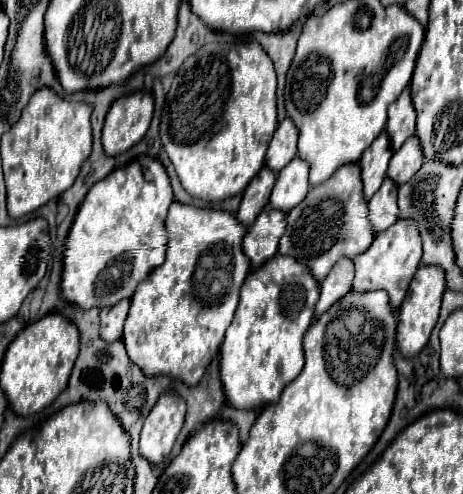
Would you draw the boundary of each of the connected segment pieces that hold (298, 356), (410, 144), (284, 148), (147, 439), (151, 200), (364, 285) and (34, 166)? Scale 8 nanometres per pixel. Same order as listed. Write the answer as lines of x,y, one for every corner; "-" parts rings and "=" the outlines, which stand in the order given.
276,254
260,270
252,270
240,290
240,302
220,346
220,378
224,396
234,408
254,410
278,402
284,386
304,368
302,338
314,320
318,282
294,258
=
410,136
402,148
398,152
394,152
394,156
390,158
390,166
388,166
388,178
394,180
398,186
406,184
422,166
422,150
418,144
416,136
=
286,118
278,124
268,152
266,152
266,166
274,170
276,174
296,156
296,142
298,142
298,130
294,128
294,122
=
172,392
160,396
160,402
156,402
140,432
142,458
146,458
150,464
160,464
170,456
184,424
184,414
186,402
180,396
=
138,156
96,182
80,204
66,238
62,298
82,310
106,308
132,298
138,282
166,258
164,218
172,200
170,178
164,166
150,156
=
400,218
388,230
376,234
372,246
354,258
356,276
354,276
352,290
370,292
370,290
384,288
390,294
390,306
398,308
408,292
408,284
414,272
420,266
420,258
422,258
422,238
416,228
416,222
412,218
=
44,88
32,94
20,122
2,138
2,166
10,218
38,210
74,184
80,164
92,150
90,114
90,104
64,100
54,90

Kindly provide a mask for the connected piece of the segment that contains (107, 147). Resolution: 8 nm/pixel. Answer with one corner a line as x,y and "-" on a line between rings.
136,92
118,98
106,114
102,128
102,146
108,156
118,156
140,142
150,126
154,98
146,92

